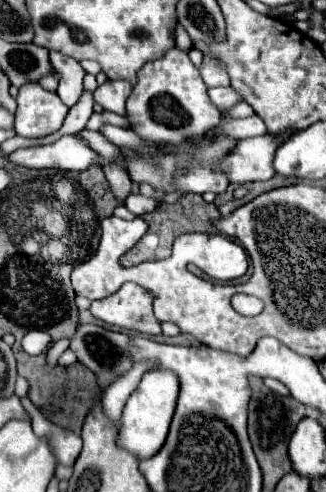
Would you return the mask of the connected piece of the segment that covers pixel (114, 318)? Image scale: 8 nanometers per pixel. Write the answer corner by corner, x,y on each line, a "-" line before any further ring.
124,283
110,297
92,301
90,311
96,319
110,325
134,329
148,335
160,333
160,323
152,313
152,295
136,283

